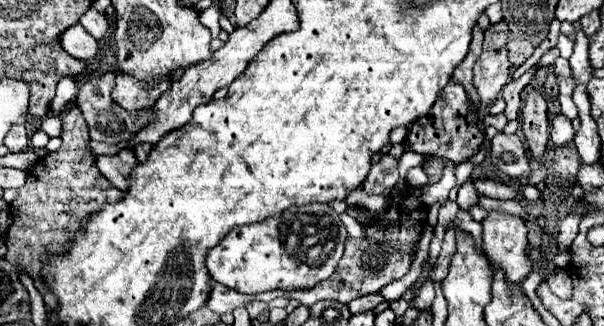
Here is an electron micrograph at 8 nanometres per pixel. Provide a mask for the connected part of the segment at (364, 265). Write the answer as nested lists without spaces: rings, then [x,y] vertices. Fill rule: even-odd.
[[[413,192],[391,194],[387,210],[381,216],[373,216],[363,224],[365,238],[347,238],[345,254],[333,276],[329,276],[327,280],[319,282],[313,288],[283,292],[283,296],[289,300],[297,300],[303,306],[313,306],[315,302],[327,298],[349,304],[359,296],[379,292],[383,286],[403,278],[409,272],[411,262],[417,254],[417,244],[425,228],[425,222],[427,222],[427,208]],[[375,264],[385,264],[385,266],[375,268]]]

